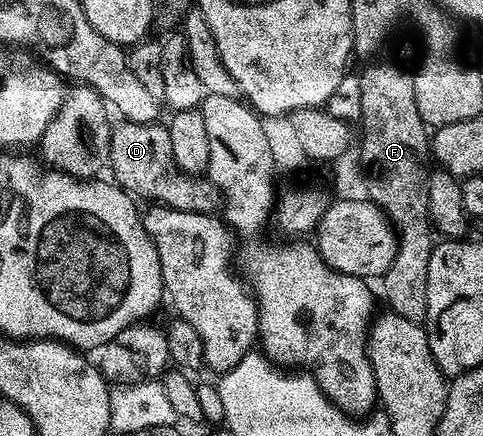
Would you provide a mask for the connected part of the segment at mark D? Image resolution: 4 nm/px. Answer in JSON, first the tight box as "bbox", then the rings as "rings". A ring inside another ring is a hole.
{"bbox":[109,121,223,214],"rings":[[[119,121],[112,129],[111,134],[111,156],[109,158],[109,169],[110,172],[112,170],[114,176],[112,176],[115,185],[119,186],[123,190],[127,190],[128,193],[134,195],[135,197],[142,197],[146,198],[148,202],[153,202],[156,204],[161,204],[168,207],[178,208],[180,211],[188,211],[188,212],[198,212],[199,214],[210,214],[215,213],[221,209],[223,205],[223,194],[220,189],[216,185],[214,185],[211,181],[204,176],[193,176],[186,173],[182,173],[182,171],[178,168],[177,164],[174,161],[174,152],[171,151],[171,143],[170,143],[170,136],[168,129],[165,125],[161,123],[148,123],[138,124],[137,122],[126,122],[126,121]]]}

